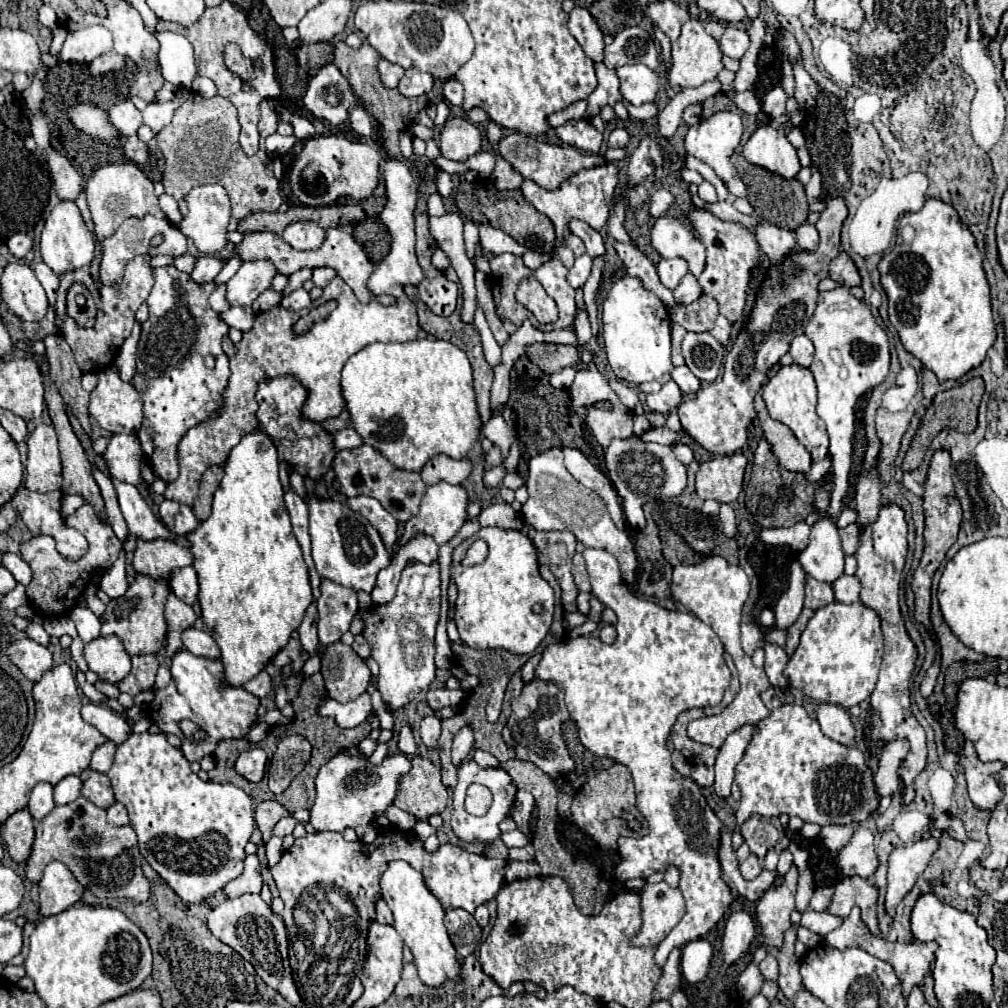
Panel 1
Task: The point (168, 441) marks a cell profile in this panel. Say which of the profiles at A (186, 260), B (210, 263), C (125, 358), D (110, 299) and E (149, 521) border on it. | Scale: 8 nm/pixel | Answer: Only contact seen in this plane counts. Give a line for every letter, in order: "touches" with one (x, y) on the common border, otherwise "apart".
A: touches (180, 269)
B: touches (198, 281)
C: touches (136, 352)
D: touches (152, 285)
E: apart

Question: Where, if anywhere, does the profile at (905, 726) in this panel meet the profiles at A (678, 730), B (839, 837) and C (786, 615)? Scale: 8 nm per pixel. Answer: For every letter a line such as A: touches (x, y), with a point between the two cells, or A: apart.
A: apart
B: apart
C: apart

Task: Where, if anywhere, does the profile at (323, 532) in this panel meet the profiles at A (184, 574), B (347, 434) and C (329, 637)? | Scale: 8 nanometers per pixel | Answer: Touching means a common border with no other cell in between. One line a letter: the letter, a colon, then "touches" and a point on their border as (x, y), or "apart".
A: apart
B: apart
C: touches (339, 583)

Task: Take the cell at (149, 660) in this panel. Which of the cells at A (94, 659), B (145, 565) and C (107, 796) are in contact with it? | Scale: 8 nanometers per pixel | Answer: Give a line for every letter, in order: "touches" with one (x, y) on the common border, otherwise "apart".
A: touches (128, 673)
B: apart
C: apart

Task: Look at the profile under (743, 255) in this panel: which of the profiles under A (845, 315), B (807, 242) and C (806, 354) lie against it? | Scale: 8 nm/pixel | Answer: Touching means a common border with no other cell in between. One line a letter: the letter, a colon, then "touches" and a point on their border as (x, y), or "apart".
A: apart
B: apart
C: apart

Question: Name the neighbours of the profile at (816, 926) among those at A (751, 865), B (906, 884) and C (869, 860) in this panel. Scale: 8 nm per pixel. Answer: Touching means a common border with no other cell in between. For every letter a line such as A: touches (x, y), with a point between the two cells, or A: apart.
A: apart
B: apart
C: apart

